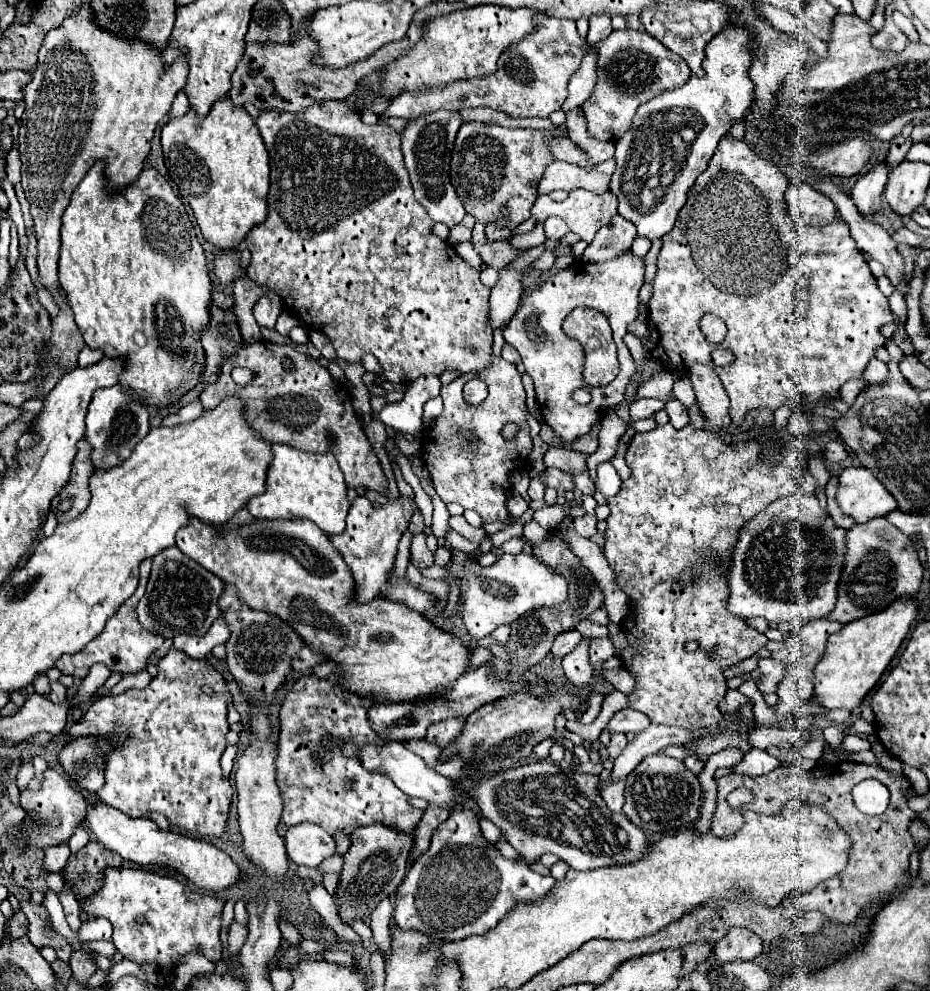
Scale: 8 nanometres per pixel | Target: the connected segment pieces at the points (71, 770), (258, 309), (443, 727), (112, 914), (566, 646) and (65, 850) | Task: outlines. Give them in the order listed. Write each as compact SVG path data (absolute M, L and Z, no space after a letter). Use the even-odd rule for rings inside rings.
M92 736L78 738L68 742L58 754L58 762L66 770L66 774L88 792L96 792L104 784L104 754L108 746L104 740L96 740Z
M264 288L264 296L262 296L262 298L256 302L256 306L254 306L254 316L256 316L258 324L260 324L262 328L274 330L280 312L282 312L282 300L276 298L276 294L274 294L272 290L266 290L266 288ZM266 298L268 298L270 304L264 302Z
M462 716L446 718L442 722L436 722L434 726L430 726L430 732L426 734L426 740L434 742L442 748L448 748L458 738L458 734L462 732L464 722L466 722L466 718L462 718Z
M106 868L102 886L88 898L78 898L82 910L90 916L102 916L108 918L114 926L114 936L112 942L116 950L140 964L140 966L152 966L158 974L172 974L176 966L182 964L182 958L186 954L202 954L210 962L220 960L222 956L222 940L220 940L220 930L222 930L222 908L224 900L212 894L202 894L186 884L182 884L176 878L170 876L160 876L158 872L144 870L144 868Z
M568 630L568 632L558 634L554 644L552 644L552 654L564 658L566 654L570 654L580 644L580 640L582 640L582 636L578 630Z
M60 844L60 846L50 846L46 848L46 856L44 856L44 866L48 872L62 872L62 868L66 866L70 856L70 848L68 844Z

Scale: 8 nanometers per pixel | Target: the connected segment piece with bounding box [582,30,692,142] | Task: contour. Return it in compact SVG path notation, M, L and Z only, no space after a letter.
M616 30L598 44L598 84L583 104L588 134L596 140L616 142L628 128L642 102L662 90L688 82L690 68L674 52L666 50L646 30Z

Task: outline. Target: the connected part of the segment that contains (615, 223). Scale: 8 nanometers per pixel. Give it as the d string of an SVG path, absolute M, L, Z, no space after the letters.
M620 214L612 216L610 224L596 232L596 238L584 250L584 262L606 262L632 248L636 230L632 222L626 222Z

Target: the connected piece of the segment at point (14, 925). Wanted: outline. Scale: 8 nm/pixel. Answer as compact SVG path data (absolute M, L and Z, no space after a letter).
M16 912L8 922L6 922L6 928L10 932L12 938L20 938L26 934L26 928L28 928L28 920L24 916L24 912Z

